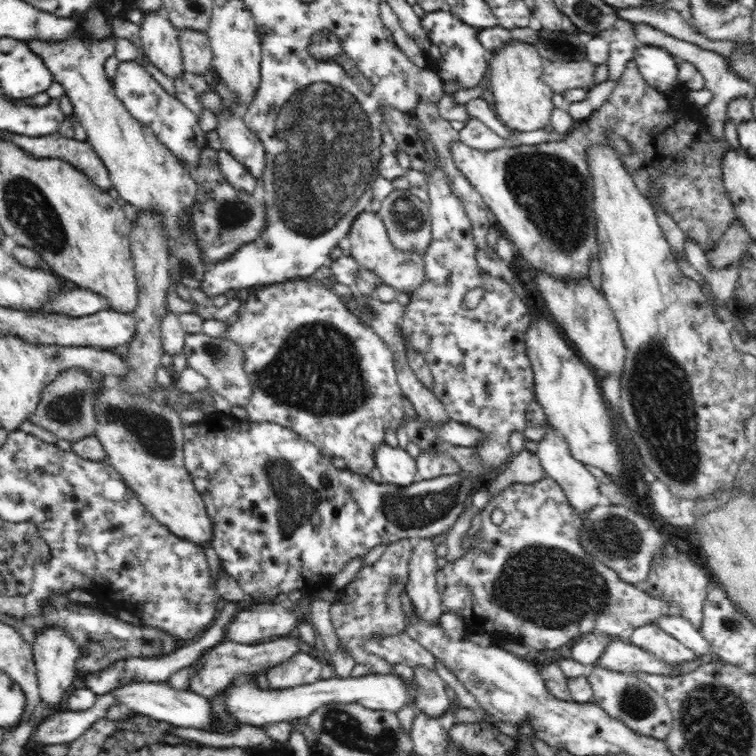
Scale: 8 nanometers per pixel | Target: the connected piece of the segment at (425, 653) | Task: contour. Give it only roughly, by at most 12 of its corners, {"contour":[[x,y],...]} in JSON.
{"contour":[[406,631],[376,635],[363,649],[392,665],[436,671],[435,656]]}

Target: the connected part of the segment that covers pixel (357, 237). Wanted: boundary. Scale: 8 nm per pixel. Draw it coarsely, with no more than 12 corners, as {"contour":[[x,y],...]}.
{"contour":[[360,213],[351,257],[408,295],[425,278],[424,255],[401,252],[379,213]]}

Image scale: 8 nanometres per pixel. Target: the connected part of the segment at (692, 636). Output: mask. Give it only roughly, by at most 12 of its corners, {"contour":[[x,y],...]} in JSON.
{"contour":[[662,616],[654,622],[699,657],[710,643],[690,620]]}

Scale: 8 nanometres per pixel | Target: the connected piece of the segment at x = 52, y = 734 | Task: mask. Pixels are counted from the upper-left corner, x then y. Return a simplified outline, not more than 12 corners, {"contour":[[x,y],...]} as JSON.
{"contour":[[112,694],[97,696],[86,711],[62,707],[41,718],[29,742],[78,740],[107,711],[119,705]]}

